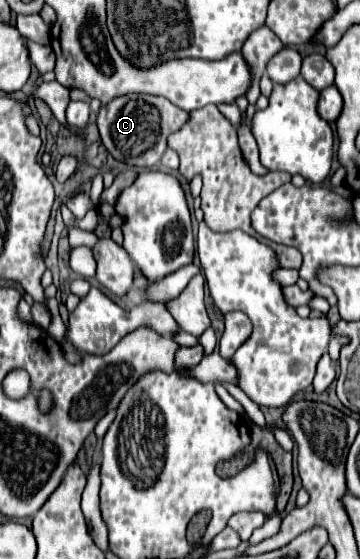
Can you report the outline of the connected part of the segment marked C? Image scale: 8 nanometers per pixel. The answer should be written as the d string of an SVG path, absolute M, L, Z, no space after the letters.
M124 94L104 104L98 112L96 126L106 150L120 162L140 168L152 168L168 150L168 136L188 122L190 114L168 102L168 98L152 94Z

